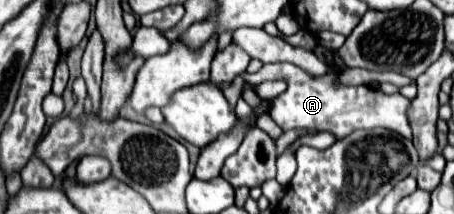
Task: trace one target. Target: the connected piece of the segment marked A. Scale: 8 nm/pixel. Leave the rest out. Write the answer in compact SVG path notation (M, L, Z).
M279 63L279 65L263 65L257 73L245 75L247 83L259 81L273 81L273 79L287 79L287 91L273 99L271 105L271 119L283 129L307 129L307 131L329 131L339 139L347 137L355 129L375 129L385 127L395 133L405 135L411 139L411 127L407 121L407 109L411 101L401 93L385 95L373 87L343 87L339 85L339 73L329 67L329 71L321 77L313 77L311 73L295 67L293 63Z

